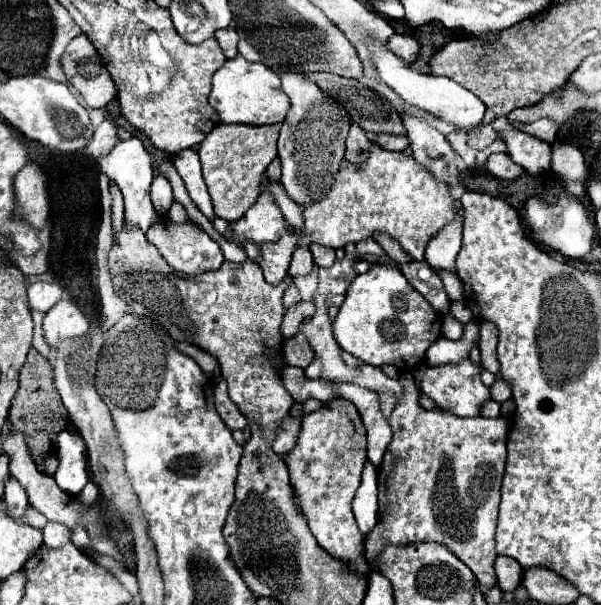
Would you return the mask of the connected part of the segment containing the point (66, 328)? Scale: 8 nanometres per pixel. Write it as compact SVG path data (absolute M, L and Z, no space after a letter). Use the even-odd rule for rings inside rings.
M63 298L45 314L43 330L49 346L53 346L65 338L85 334L89 330L89 320L73 300Z

